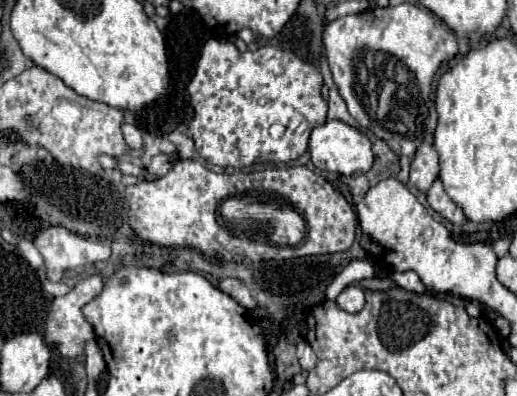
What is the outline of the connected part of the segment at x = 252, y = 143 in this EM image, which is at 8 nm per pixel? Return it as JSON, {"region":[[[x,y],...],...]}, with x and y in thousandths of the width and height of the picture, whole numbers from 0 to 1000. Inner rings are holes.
{"region":[[[402,98],[383,149],[379,184],[364,215],[368,260],[379,280],[379,295],[368,311],[368,331],[375,341],[371,351],[383,391],[410,417],[453,427],[480,422],[487,412],[557,412],[576,402],[596,381],[602,331],[631,306],[634,260],[623,250],[623,215],[627,194],[615,169],[580,149],[557,124],[515,111],[495,129],[464,134],[443,101]]]}

